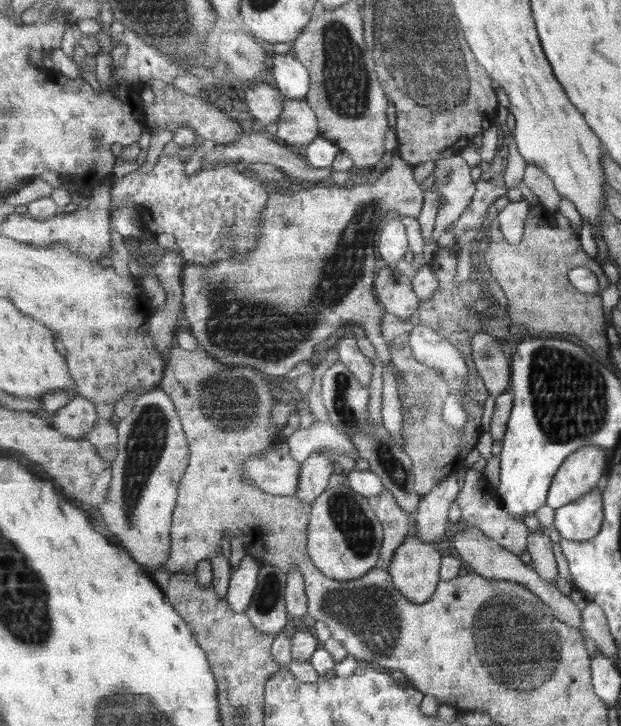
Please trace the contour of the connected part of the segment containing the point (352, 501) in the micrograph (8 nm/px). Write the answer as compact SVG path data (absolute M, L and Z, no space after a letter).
M348 486L326 490L309 508L308 551L325 576L335 580L355 580L381 564L384 528L370 499Z

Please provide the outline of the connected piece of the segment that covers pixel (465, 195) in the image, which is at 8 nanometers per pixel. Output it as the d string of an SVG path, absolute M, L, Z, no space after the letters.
M461 156L445 157L435 162L433 188L439 192L443 200L434 230L434 240L439 242L446 228L459 220L471 204L477 188L475 188L475 181L471 178L472 167Z

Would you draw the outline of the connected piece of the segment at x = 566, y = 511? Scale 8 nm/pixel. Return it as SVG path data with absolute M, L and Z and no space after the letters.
M595 488L587 496L555 511L554 528L562 538L584 542L594 539L603 528L604 497Z

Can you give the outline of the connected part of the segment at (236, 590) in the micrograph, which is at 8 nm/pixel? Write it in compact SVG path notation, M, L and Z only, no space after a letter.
M247 554L239 568L232 574L226 598L235 612L246 612L250 607L258 588L259 573L263 565L257 557Z

